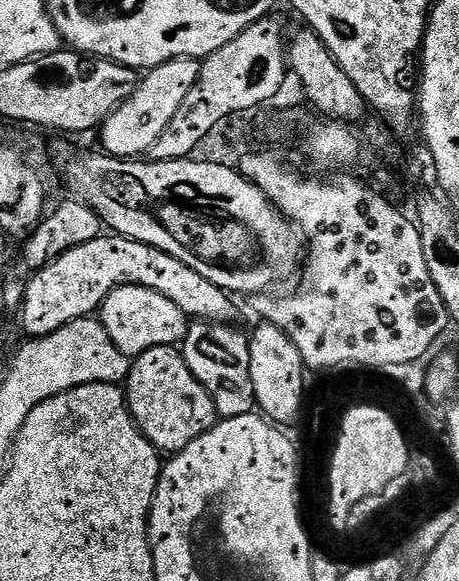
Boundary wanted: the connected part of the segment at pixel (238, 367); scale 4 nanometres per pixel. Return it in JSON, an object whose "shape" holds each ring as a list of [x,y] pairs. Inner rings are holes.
{"shape":[[[193,322],[189,325],[183,341],[183,355],[191,374],[211,394],[217,407],[218,417],[230,420],[236,416],[247,416],[254,411],[253,387],[251,386],[251,350],[249,336],[241,333],[237,326],[227,324],[211,324],[208,322]]]}

